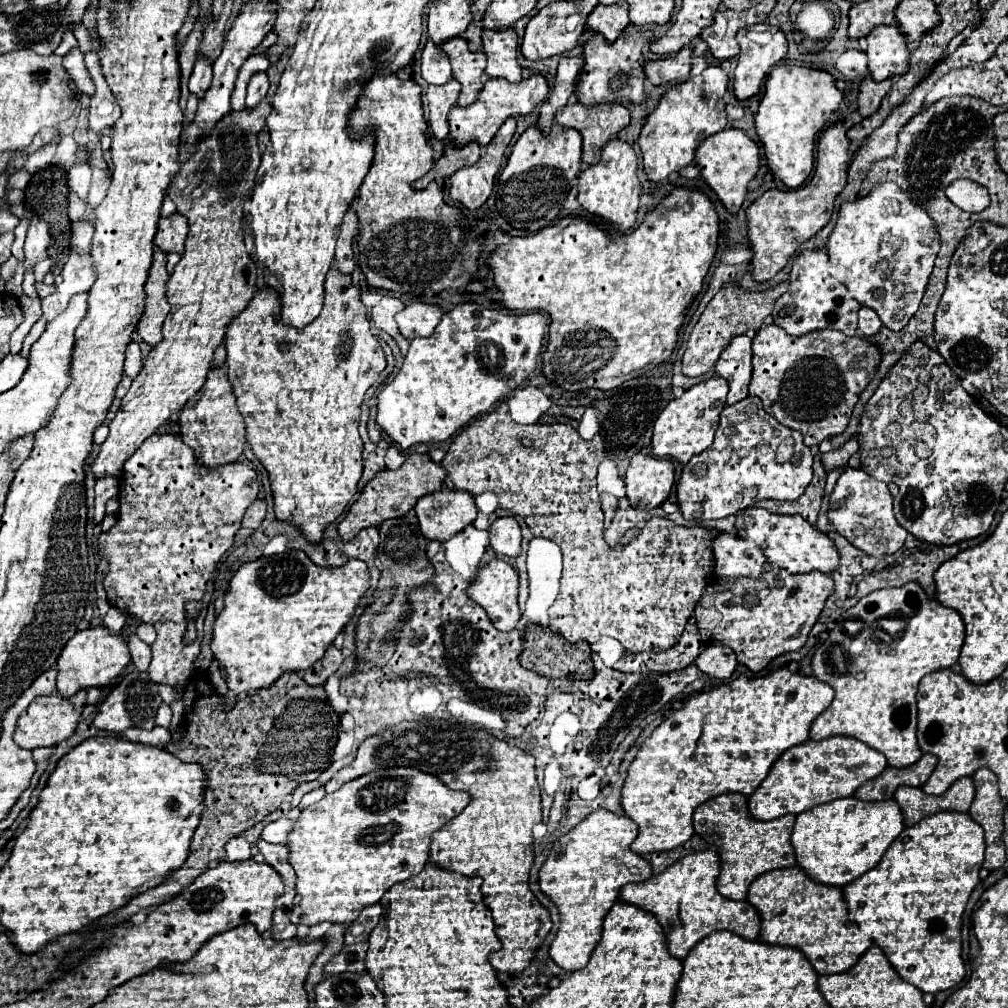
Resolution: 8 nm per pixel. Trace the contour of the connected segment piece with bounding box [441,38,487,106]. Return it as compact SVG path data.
M451 38L441 44L443 52L449 56L451 68L453 68L453 78L461 82L461 94L457 104L459 106L469 106L475 102L477 94L483 88L481 76L485 70L485 54L483 52L471 52L467 48L465 38Z

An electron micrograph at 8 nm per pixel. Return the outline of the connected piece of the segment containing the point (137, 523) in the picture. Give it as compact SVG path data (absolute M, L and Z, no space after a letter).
M153 434L139 450L125 462L123 474L119 478L119 516L117 524L99 536L99 552L109 564L105 576L105 592L109 604L133 614L143 622L149 622L157 630L157 640L153 642L153 660L149 666L149 678L157 684L179 686L191 680L195 668L193 662L199 656L199 644L203 638L203 614L197 618L197 638L185 642L183 634L187 630L185 602L201 602L205 596L205 584L213 574L219 558L233 546L233 536L241 526L245 510L255 502L259 492L259 482L255 470L247 464L233 462L215 469L205 468L189 446L173 434Z

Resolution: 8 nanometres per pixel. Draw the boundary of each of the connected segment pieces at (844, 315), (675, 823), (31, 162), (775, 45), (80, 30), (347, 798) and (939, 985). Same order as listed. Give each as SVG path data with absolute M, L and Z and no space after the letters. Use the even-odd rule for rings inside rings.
M825 248L803 250L793 262L789 288L775 302L771 316L775 320L775 326L783 328L791 336L803 336L807 332L821 330L821 328L835 328L847 336L855 336L857 312L861 306L859 302L847 298L853 298L849 290L829 274L829 252Z
M787 668L759 678L739 676L731 684L691 696L681 710L661 722L651 736L645 738L629 766L621 790L621 806L625 814L639 826L639 834L633 840L631 850L635 854L673 850L693 836L691 818L699 804L727 792L749 796L753 790L757 790L757 786L767 778L773 762L785 750L809 740L809 728L813 720L831 704L833 696L835 692L829 684L819 682L815 676L791 674Z
M51 144L51 146L45 146L45 148L41 148L39 152L35 152L35 154L25 162L23 170L27 170L29 174L35 174L37 170L43 170L45 166L49 166L51 160L53 160L55 148L57 148L57 144Z
M763 22L739 30L737 42L741 42L741 52L739 52L739 64L735 68L733 90L737 100L747 100L759 92L769 70L785 58L787 40L781 28ZM749 34L771 34L771 40L759 44L755 40L749 40Z
M79 23L74 31L74 36L78 41L80 50L85 54L90 50L98 48L98 43L91 42L88 30L83 23Z
M381 768L363 778L347 782L333 794L327 794L313 806L299 812L299 818L289 832L289 864L297 874L297 896L291 912L293 924L319 924L337 922L349 926L363 906L377 904L381 896L397 882L403 882L423 870L429 858L429 838L443 822L455 818L467 804L467 792L457 792L431 774L423 774L415 768Z
M939 812L935 816L927 816L919 824L905 828L873 870L843 886L849 920L873 938L905 982L931 994L953 988L965 978L965 964L961 956L961 916L973 888L979 882L983 858L983 828L973 822L969 814Z

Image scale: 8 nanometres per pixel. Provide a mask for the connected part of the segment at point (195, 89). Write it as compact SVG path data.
M199 58L195 62L195 68L193 68L193 74L189 78L189 92L195 94L199 100L203 100L203 94L209 90L211 86L211 76L213 76L213 70L211 70L211 64L207 58Z

